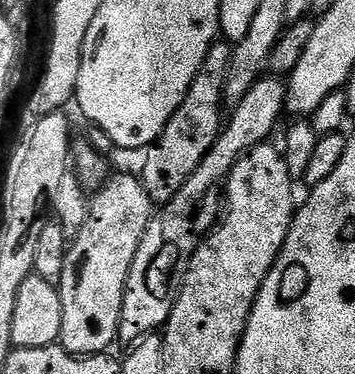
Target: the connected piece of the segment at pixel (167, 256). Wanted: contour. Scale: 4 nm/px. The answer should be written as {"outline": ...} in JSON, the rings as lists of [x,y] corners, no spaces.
{"outline":[[[263,77],[244,93],[244,97],[239,103],[233,104],[231,113],[225,120],[222,128],[222,134],[212,145],[212,149],[200,161],[196,173],[184,181],[184,189],[172,197],[172,201],[161,208],[162,211],[153,216],[140,241],[140,249],[136,249],[136,257],[132,261],[132,269],[128,273],[126,282],[126,292],[124,293],[124,305],[122,306],[122,316],[118,326],[118,339],[126,342],[127,345],[133,345],[145,335],[153,335],[159,329],[165,328],[166,322],[170,319],[170,314],[174,308],[174,302],[182,292],[182,281],[186,277],[186,269],[190,266],[190,259],[196,250],[196,241],[210,234],[214,230],[220,219],[220,208],[224,203],[224,188],[227,179],[230,178],[232,169],[238,163],[239,159],[250,151],[253,147],[263,146],[266,139],[278,127],[282,115],[286,111],[286,83],[278,77]]]}

